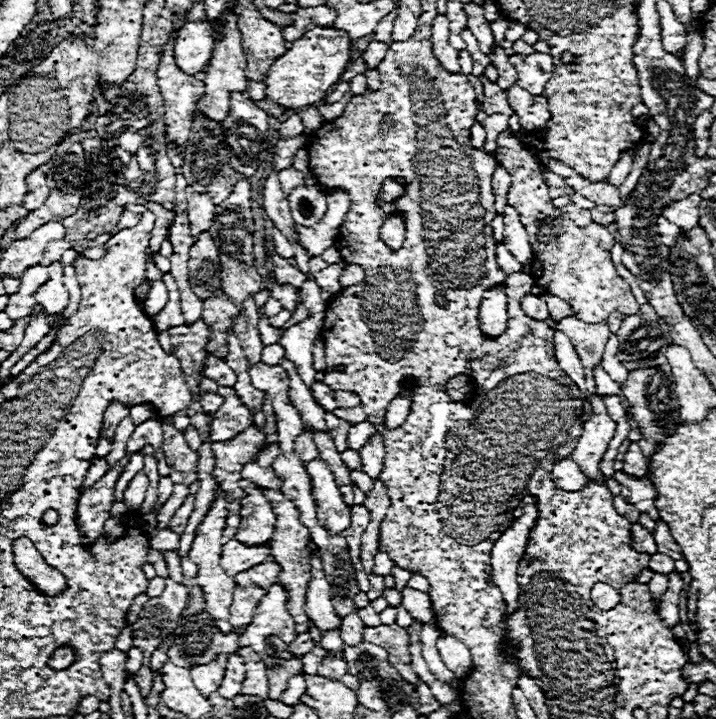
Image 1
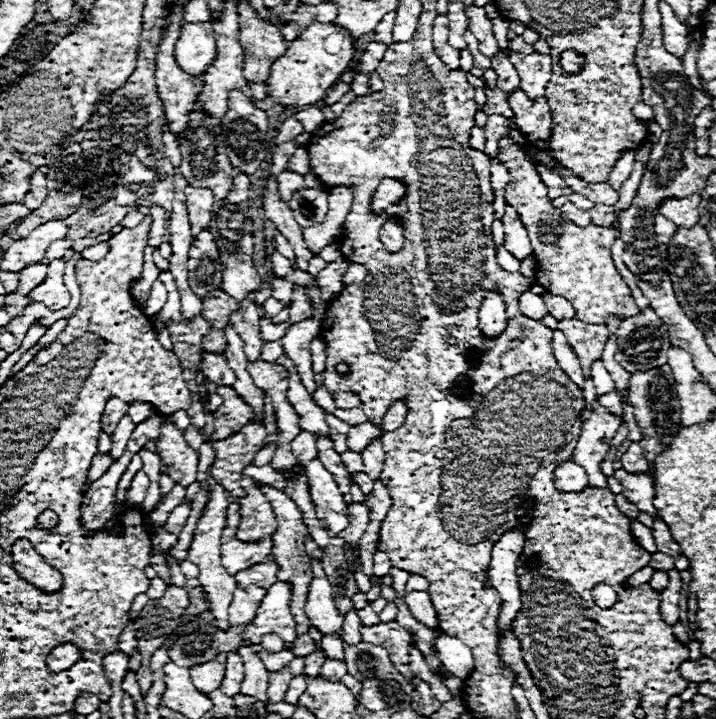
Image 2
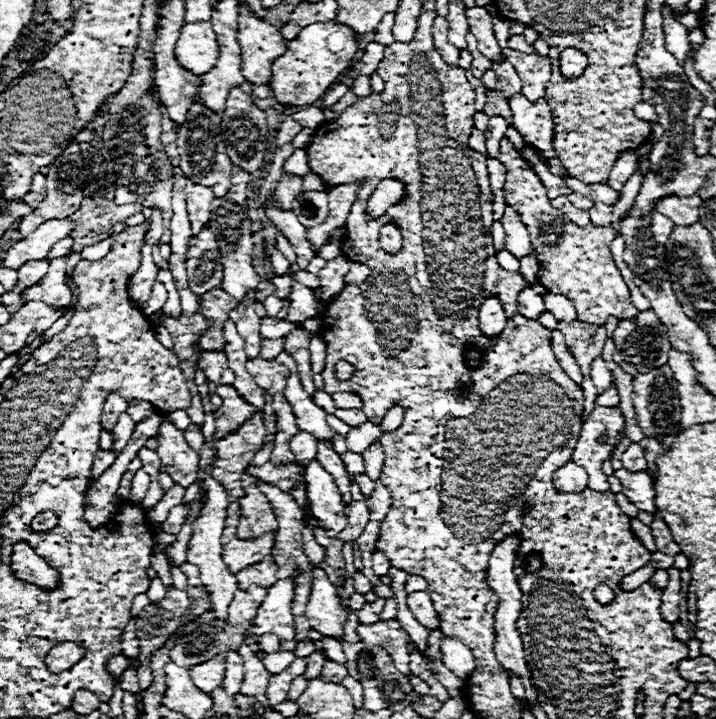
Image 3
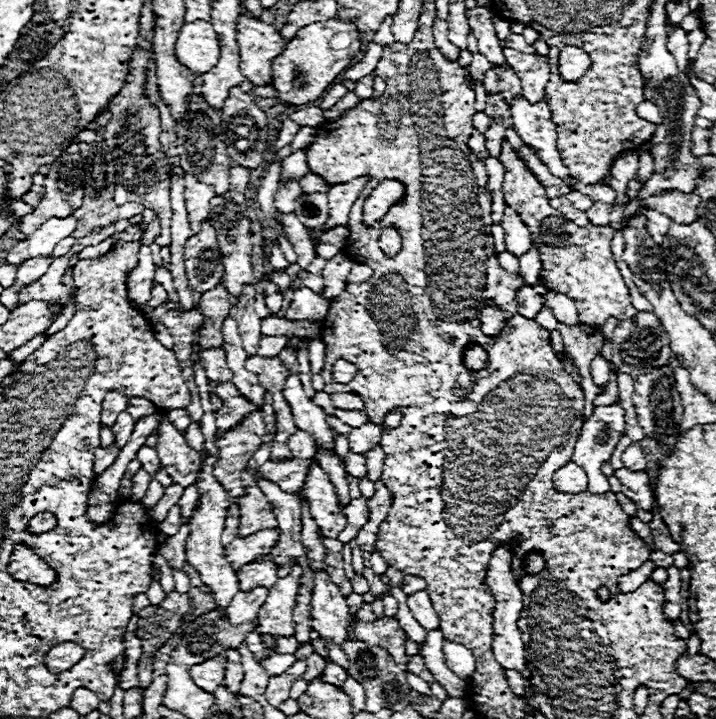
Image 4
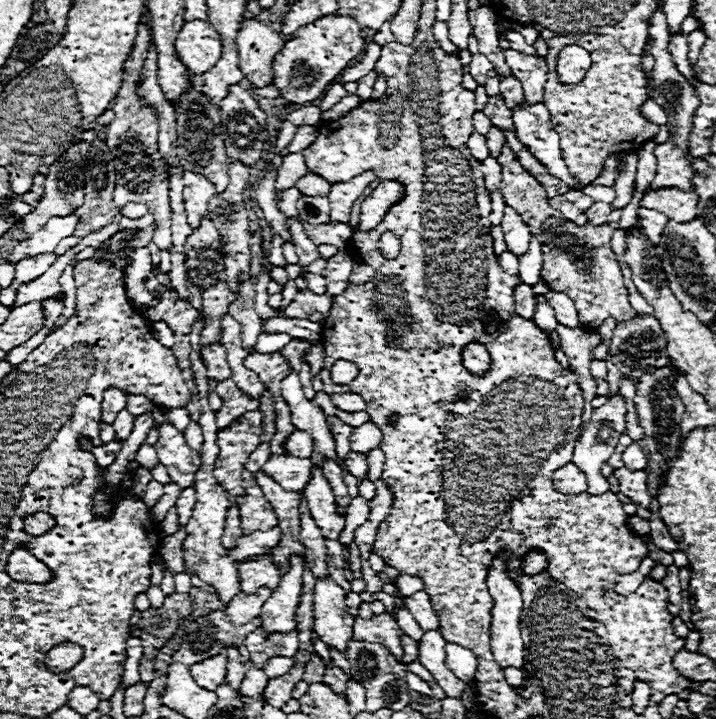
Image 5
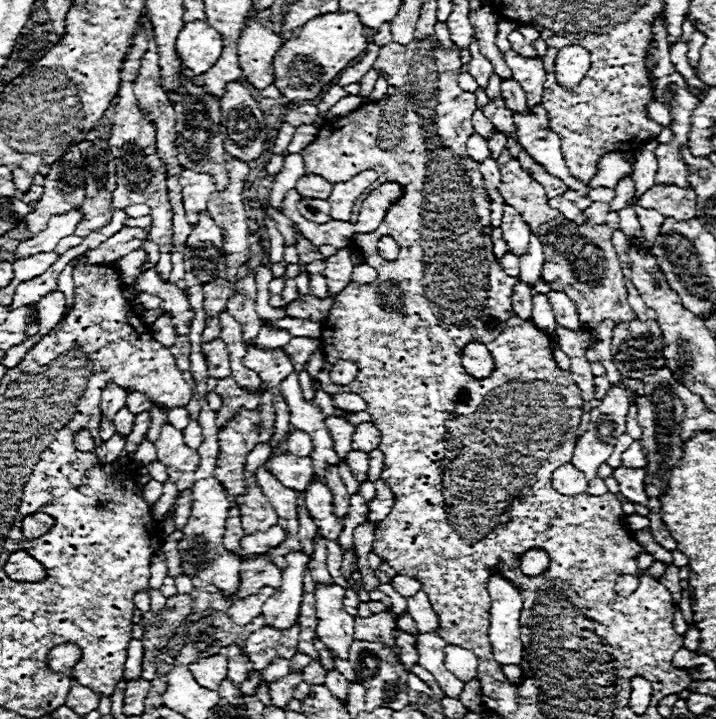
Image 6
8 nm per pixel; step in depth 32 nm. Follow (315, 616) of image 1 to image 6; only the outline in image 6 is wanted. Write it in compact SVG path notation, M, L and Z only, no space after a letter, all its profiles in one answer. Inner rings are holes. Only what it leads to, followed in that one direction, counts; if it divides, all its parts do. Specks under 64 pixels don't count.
M316 586L316 634L330 654L348 660L350 644L354 640L354 618L342 608L342 586Z

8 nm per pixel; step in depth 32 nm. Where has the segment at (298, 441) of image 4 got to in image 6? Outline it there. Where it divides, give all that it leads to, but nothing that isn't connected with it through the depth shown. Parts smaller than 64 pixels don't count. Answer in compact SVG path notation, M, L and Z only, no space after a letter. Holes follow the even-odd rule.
M294 430L286 438L286 446L288 446L288 452L294 456L308 456L312 452L312 438L300 430Z

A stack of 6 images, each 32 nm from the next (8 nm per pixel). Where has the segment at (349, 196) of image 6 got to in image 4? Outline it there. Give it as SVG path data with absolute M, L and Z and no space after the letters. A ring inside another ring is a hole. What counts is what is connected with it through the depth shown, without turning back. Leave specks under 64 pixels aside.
M360 176L360 178L354 178L352 182L330 186L330 192L328 192L330 216L328 216L326 226L338 226L338 224L348 222L350 208L356 202L356 198L360 196L360 192L364 190L364 186L368 184L368 180L372 180L372 176Z

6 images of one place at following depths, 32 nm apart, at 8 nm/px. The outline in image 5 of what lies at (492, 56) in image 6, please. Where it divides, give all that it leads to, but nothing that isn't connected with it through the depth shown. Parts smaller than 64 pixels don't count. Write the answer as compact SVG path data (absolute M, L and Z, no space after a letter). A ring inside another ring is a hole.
M480 6L480 8L468 12L468 20L472 20L472 30L480 44L480 54L484 54L484 56L488 56L488 60L492 60L494 70L500 76L508 76L510 68L508 68L504 54L498 46L498 30L496 30L494 10L488 6Z

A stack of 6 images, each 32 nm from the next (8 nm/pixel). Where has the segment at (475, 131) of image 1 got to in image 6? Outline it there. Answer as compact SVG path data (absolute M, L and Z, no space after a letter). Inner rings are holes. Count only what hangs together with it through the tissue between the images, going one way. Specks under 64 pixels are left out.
M472 134L466 142L466 150L468 156L476 162L484 162L486 158L490 158L490 148L488 148L488 140L482 138L480 134Z

